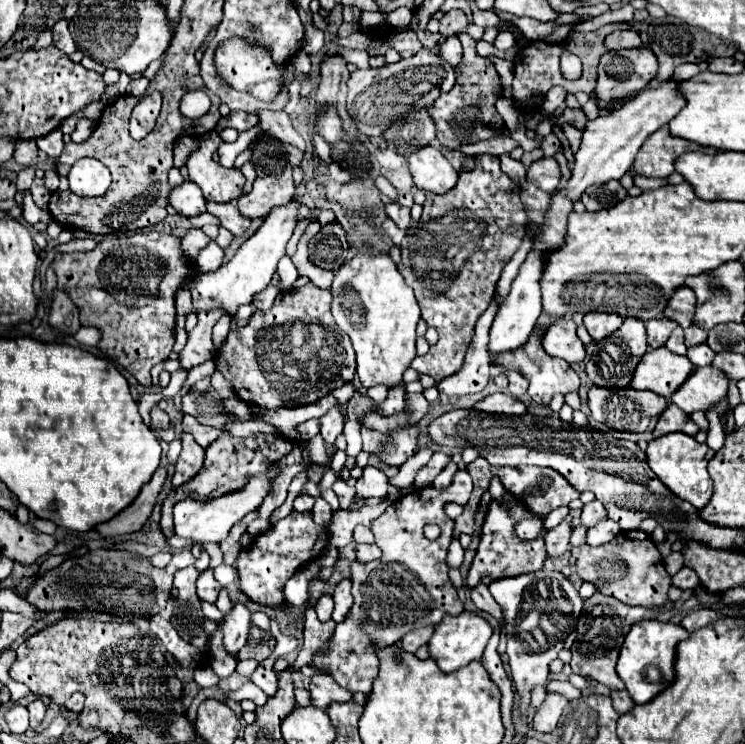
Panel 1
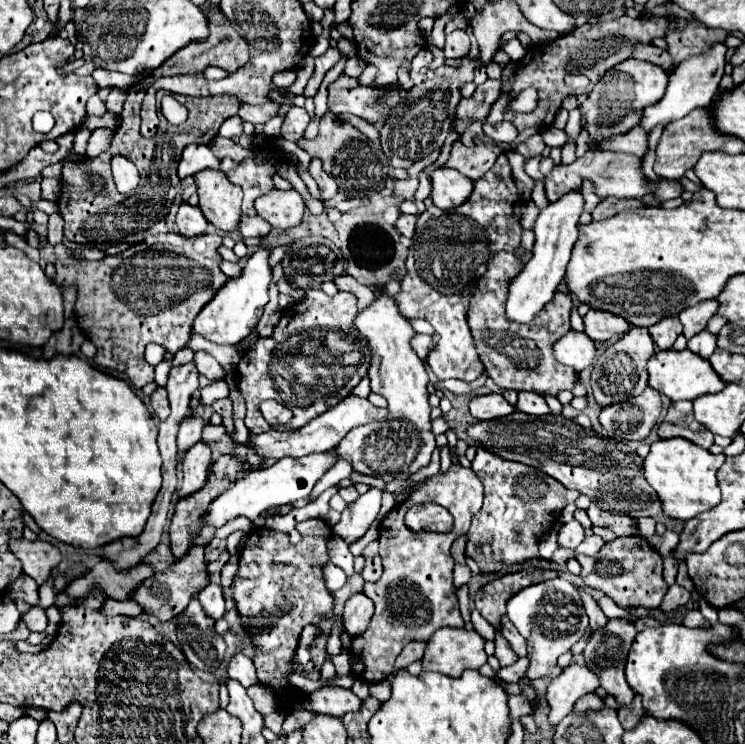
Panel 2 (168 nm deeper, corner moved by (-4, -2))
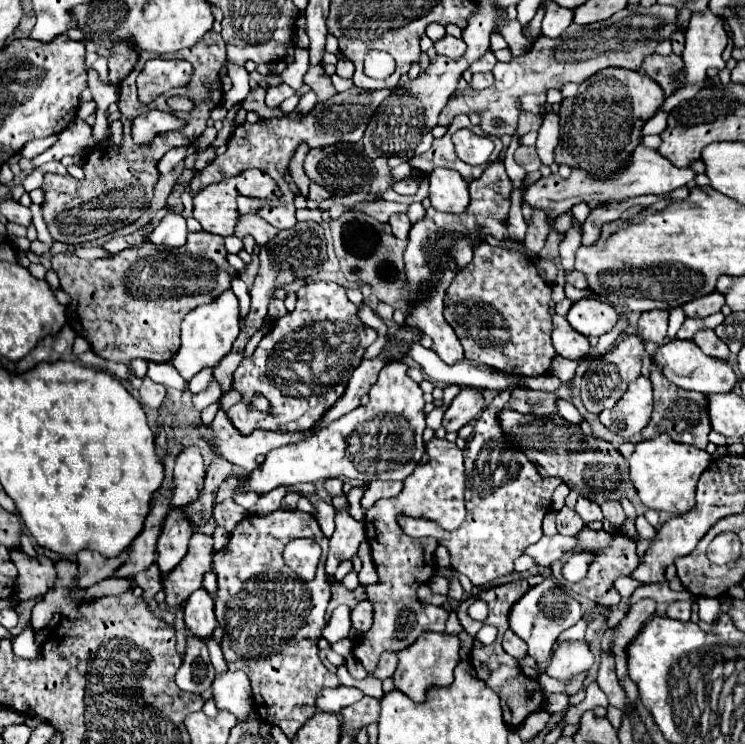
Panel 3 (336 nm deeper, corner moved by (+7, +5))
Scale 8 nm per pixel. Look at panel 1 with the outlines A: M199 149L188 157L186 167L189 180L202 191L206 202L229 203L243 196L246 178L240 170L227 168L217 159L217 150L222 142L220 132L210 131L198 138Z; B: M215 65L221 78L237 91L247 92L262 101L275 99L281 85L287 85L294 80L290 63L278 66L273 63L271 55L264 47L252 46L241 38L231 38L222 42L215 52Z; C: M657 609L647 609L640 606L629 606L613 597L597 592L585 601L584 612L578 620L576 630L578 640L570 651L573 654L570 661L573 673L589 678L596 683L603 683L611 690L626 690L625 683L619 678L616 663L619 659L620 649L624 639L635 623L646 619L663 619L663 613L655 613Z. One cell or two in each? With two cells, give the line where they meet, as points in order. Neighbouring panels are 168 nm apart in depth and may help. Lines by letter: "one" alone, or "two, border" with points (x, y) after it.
A: one
B: one
C: one

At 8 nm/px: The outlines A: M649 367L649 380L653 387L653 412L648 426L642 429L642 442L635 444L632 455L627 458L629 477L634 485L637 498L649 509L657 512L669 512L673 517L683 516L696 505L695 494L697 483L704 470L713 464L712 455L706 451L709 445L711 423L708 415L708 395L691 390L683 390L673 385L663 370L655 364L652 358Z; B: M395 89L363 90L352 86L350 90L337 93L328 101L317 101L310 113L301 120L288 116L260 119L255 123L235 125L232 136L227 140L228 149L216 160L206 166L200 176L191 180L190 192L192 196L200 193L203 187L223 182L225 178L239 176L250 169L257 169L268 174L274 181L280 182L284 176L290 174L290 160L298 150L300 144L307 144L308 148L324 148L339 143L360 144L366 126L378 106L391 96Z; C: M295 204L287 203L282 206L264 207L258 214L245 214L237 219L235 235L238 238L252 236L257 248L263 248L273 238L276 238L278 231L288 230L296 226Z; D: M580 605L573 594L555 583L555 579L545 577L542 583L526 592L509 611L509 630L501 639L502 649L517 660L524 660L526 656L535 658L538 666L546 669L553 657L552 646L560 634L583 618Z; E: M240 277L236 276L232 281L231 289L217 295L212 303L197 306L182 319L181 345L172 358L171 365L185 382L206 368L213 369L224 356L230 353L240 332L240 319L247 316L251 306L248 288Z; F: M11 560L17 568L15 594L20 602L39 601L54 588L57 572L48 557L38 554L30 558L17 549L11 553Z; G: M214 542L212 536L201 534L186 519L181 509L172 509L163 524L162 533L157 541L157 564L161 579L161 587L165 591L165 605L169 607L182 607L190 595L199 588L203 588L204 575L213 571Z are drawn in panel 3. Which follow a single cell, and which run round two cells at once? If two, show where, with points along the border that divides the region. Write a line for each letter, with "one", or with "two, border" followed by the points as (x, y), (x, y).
A: two, border (643, 441), (651, 439), (659, 433), (665, 433), (676, 442), (693, 445), (705, 451)
B: one
C: two, border (258, 213), (268, 221), (278, 230)
D: two, border (509, 629), (525, 643), (529, 655)
E: two, border (231, 289), (237, 298), (238, 315), (240, 318)
F: one
G: two, border (194, 529), (188, 539), (186, 552), (179, 562), (162, 577)

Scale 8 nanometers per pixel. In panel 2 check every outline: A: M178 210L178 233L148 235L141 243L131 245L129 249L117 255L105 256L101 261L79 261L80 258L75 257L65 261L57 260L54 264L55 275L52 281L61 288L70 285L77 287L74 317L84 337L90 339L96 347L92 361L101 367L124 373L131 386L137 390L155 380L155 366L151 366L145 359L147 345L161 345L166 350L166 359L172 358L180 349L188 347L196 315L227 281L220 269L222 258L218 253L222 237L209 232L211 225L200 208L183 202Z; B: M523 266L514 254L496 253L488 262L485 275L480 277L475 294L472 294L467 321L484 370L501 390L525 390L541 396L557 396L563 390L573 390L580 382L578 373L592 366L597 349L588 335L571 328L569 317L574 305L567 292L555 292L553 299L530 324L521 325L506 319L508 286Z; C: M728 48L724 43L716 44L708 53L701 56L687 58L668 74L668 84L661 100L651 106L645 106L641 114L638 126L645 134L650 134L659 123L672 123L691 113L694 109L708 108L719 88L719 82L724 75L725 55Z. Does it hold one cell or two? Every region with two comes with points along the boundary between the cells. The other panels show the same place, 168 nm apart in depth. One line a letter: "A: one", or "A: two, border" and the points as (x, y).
A: two, border (209, 232), (194, 236), (185, 236), (178, 233)
B: two, border (571, 329), (561, 336), (551, 348), (553, 355), (562, 364), (570, 366), (577, 374)
C: one

